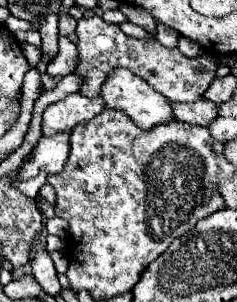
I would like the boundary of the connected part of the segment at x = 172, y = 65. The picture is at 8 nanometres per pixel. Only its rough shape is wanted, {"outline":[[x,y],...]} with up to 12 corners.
{"outline":[[101,16],[77,24],[83,80],[97,98],[113,68],[129,68],[173,102],[193,102],[217,62],[129,38]]}

